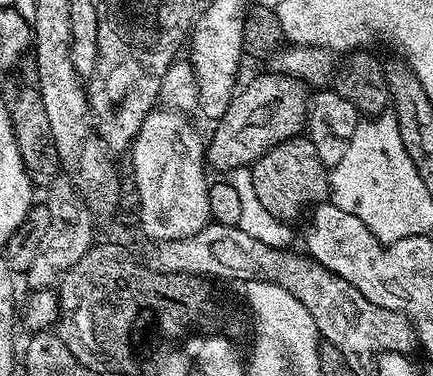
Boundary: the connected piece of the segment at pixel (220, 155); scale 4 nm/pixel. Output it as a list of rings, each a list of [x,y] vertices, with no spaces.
[[[276,75],[255,77],[245,89],[242,87],[234,95],[225,113],[216,121],[214,128],[217,129],[207,140],[207,164],[212,171],[214,168],[228,174],[235,168],[252,165],[261,153],[290,140],[292,136],[302,135],[311,103],[310,97],[305,97],[306,85],[292,76]]]

